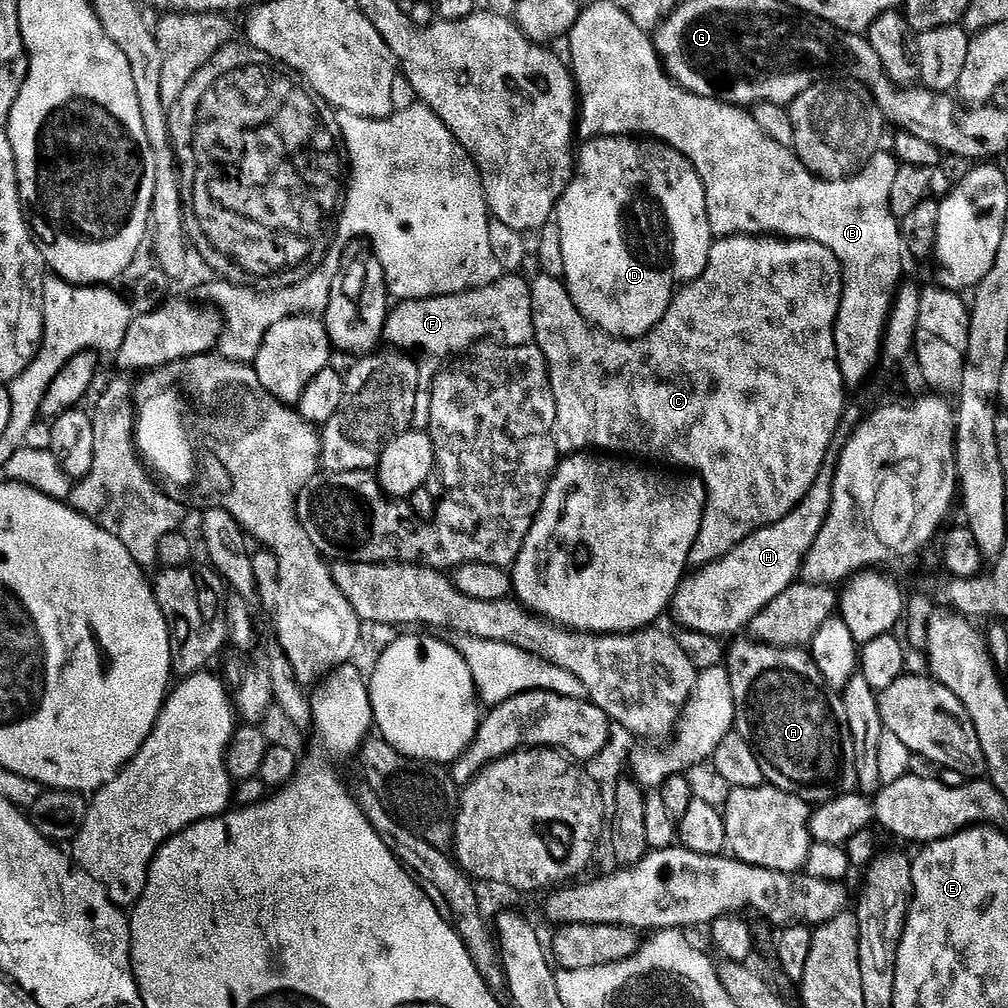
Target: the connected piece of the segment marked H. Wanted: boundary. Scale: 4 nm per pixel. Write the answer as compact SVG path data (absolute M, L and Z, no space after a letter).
M815 493L807 494L799 506L778 522L752 532L725 556L697 567L693 576L685 575L670 601L670 616L672 612L673 618L681 624L679 627L724 638L727 632L745 629L761 609L782 594L782 590L797 583L804 558L815 542L812 539L812 504L817 506L820 499Z

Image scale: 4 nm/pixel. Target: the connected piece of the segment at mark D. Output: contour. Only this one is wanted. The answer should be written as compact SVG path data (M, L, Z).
M597 136L583 143L576 177L559 193L555 205L562 279L574 306L593 328L621 340L639 340L659 324L678 289L701 276L708 265L714 233L708 223L704 184L680 152L658 140Z

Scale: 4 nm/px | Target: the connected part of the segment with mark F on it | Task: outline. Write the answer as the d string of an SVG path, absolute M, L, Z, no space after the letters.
M504 274L497 284L488 284L485 288L473 286L452 296L397 303L397 308L387 313L383 339L389 340L393 349L408 354L425 352L428 356L448 357L477 342L499 342L510 346L528 344L534 336L532 289L529 281L522 277L520 274Z

